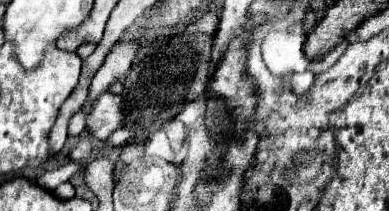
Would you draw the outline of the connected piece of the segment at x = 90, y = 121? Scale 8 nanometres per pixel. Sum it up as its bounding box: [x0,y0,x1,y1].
[87,93,123,141]

